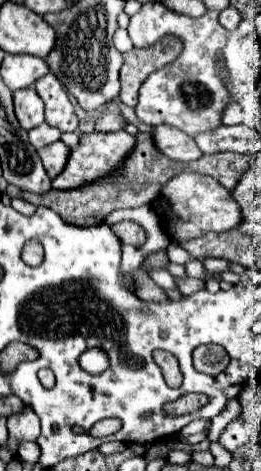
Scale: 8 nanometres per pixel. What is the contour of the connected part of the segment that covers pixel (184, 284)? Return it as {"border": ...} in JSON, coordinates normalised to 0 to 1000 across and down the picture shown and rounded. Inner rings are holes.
{"border":[[[709,586],[709,590],[670,590],[670,594],[678,594],[678,607],[686,607],[686,620],[709,624],[709,628],[724,628],[732,620],[762,620],[762,616],[785,611],[785,599],[739,594],[739,590],[724,590],[724,586]]]}

